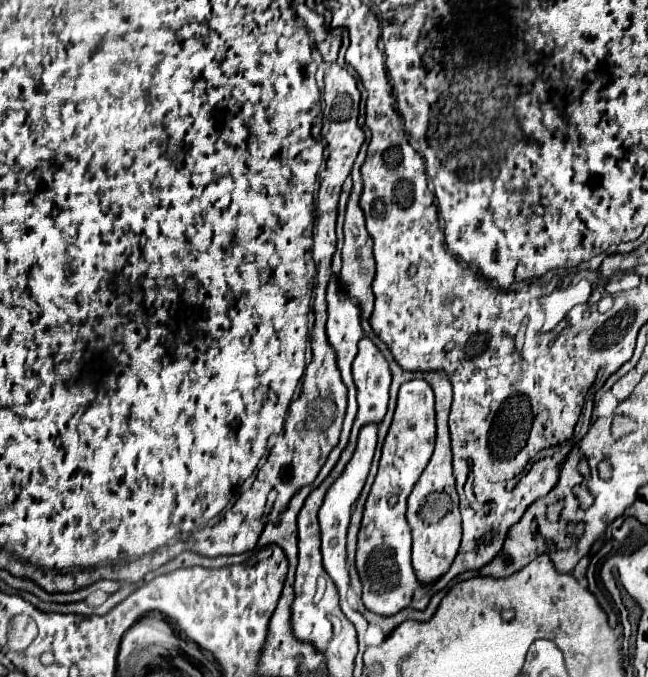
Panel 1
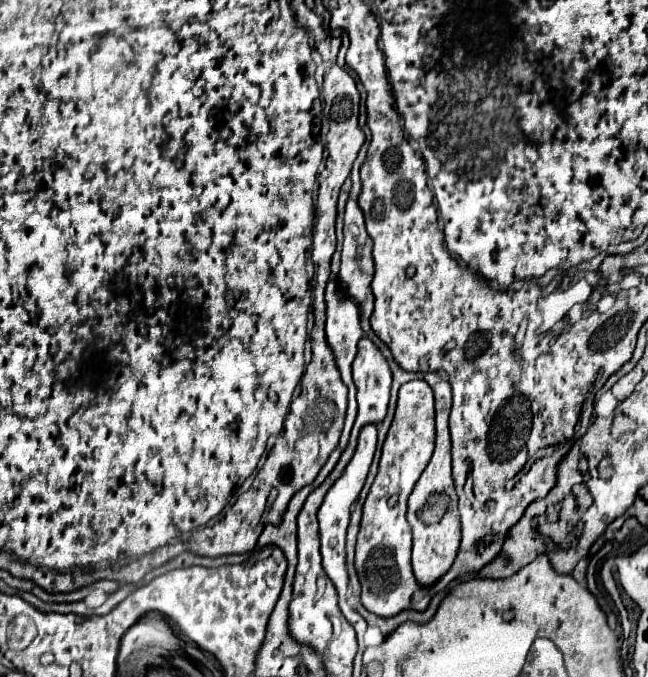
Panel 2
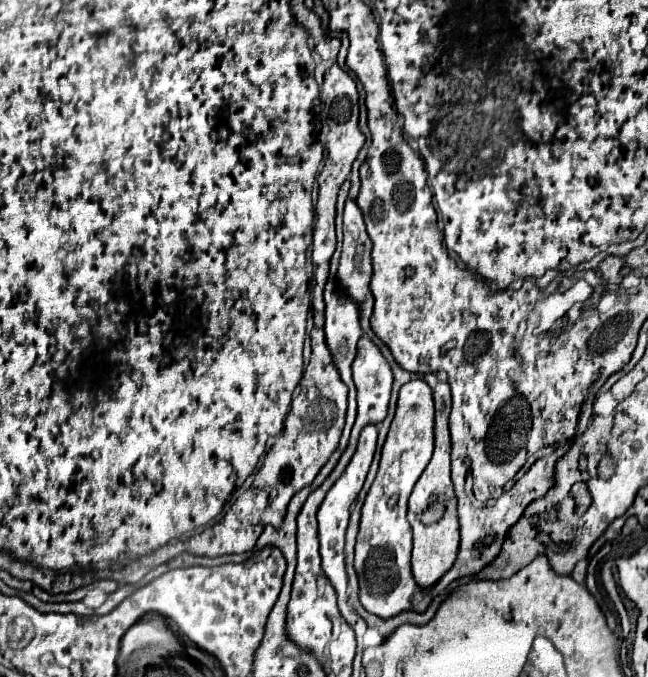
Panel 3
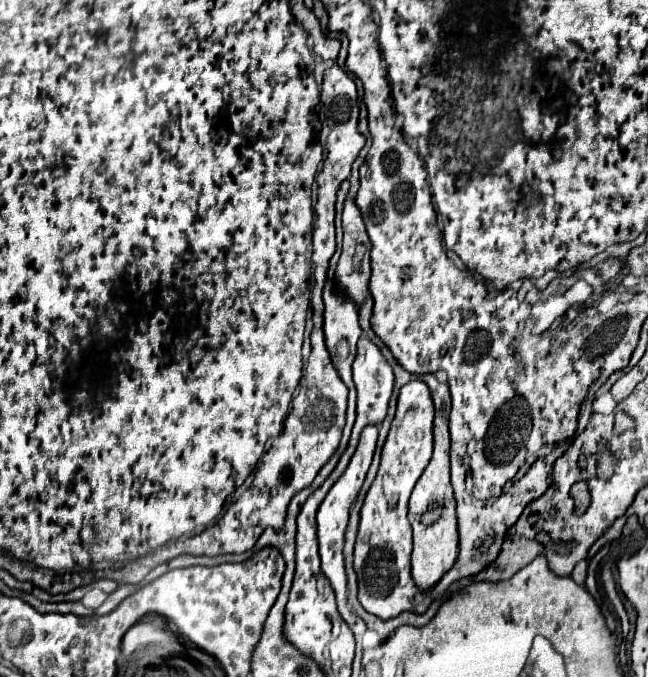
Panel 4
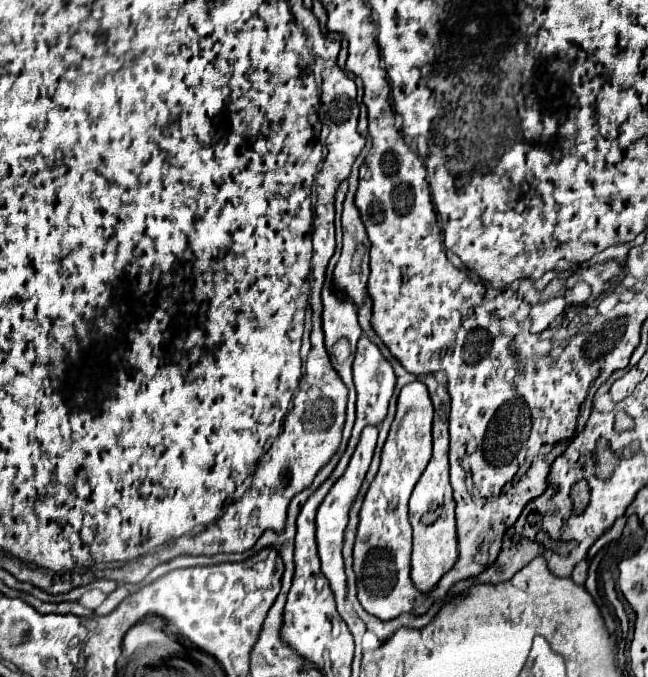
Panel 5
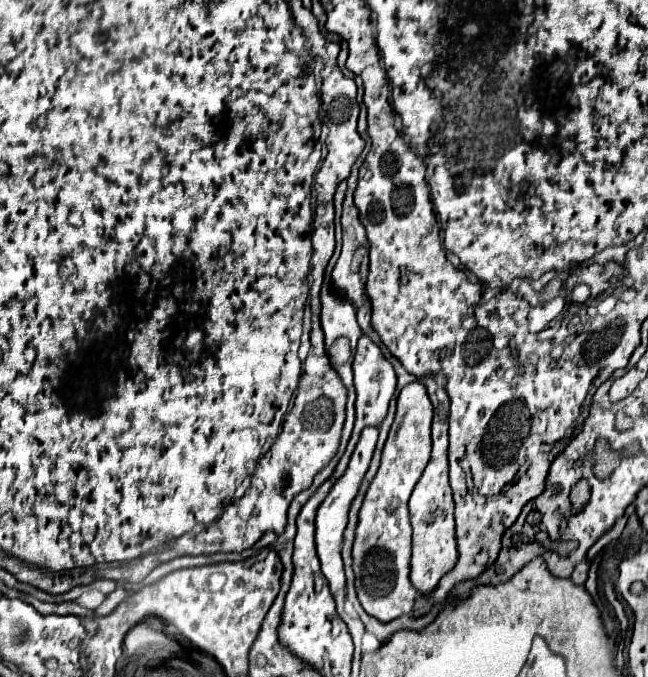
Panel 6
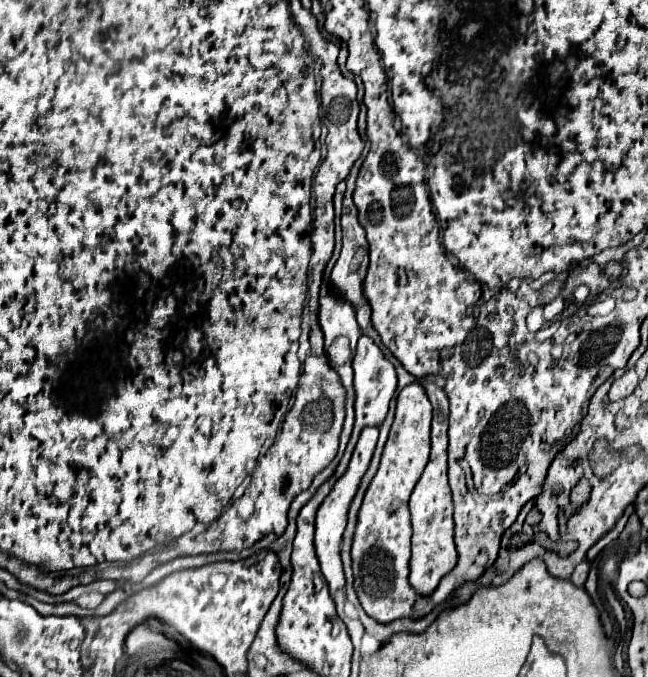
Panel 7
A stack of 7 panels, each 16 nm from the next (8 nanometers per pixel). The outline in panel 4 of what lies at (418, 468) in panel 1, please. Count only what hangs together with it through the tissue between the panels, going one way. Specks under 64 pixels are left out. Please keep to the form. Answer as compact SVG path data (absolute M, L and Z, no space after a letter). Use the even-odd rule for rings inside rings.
M420 380L404 384L400 388L396 416L382 448L378 472L360 512L360 528L368 528L368 548L410 548L410 522L406 518L408 498L434 448L432 424L434 404L430 388Z

